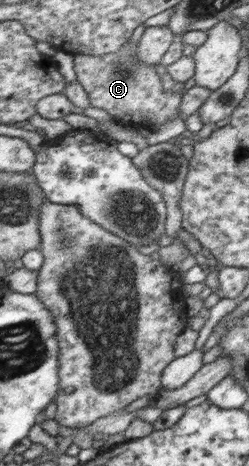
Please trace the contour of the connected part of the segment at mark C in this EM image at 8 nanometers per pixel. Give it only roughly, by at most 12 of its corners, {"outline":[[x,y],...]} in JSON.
{"outline":[[131,41],[73,55],[89,107],[127,129],[177,119],[183,96]]}

